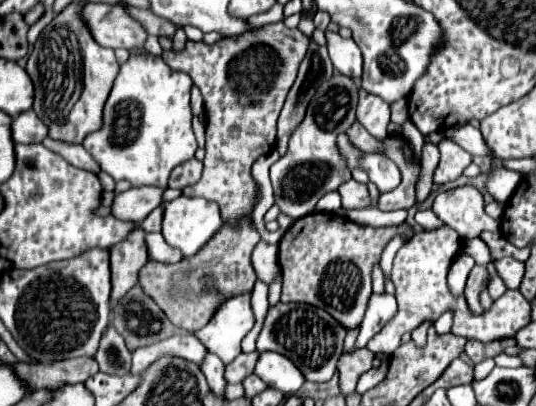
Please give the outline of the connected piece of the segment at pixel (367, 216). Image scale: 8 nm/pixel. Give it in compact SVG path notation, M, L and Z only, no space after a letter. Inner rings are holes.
M364 208L346 210L346 216L354 222L381 227L381 225L403 223L406 221L407 211L397 211L397 214L378 214L378 208Z

